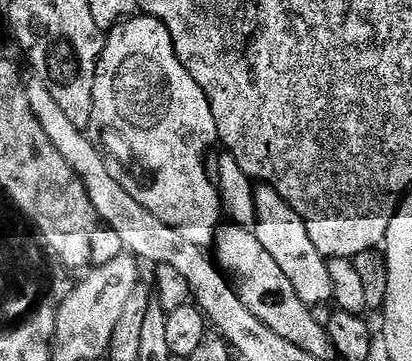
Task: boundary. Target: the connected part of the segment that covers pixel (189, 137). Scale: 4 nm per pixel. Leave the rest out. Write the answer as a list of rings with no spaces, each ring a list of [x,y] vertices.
[[[132,16],[106,35],[93,84],[93,119],[105,129],[112,130],[131,149],[132,156],[151,173],[151,187],[147,191],[138,191],[139,203],[157,216],[161,224],[185,236],[189,244],[200,248],[214,247],[215,235],[221,229],[221,203],[216,185],[209,177],[207,149],[219,142],[217,124],[205,92],[175,55],[169,28],[165,28],[159,18]]]

